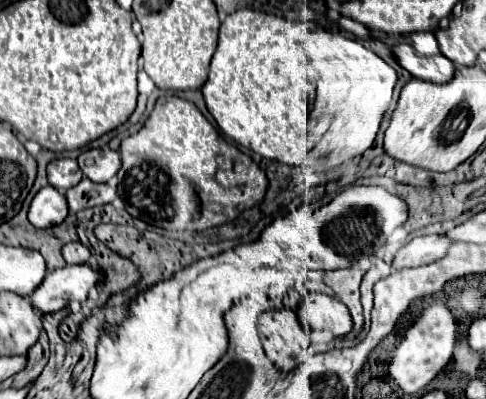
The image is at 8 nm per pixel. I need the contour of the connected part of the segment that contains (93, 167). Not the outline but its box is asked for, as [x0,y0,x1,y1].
[78,149,122,183]

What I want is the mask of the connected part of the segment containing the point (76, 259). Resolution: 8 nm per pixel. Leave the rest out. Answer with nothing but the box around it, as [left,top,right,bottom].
[62,241,92,265]

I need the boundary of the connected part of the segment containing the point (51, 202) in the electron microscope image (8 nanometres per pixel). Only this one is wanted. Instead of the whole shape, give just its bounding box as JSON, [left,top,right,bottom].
[28,187,68,229]

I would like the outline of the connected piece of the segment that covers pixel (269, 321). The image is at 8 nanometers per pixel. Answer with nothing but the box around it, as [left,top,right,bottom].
[258,309,310,373]

